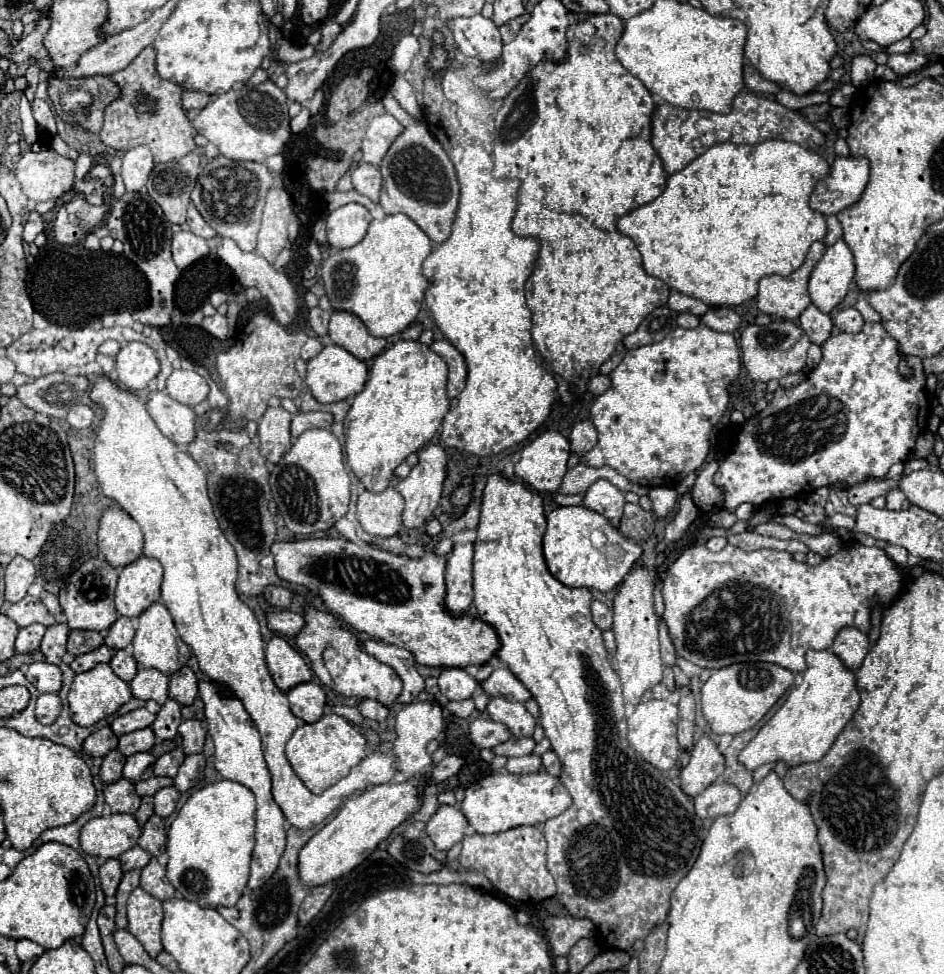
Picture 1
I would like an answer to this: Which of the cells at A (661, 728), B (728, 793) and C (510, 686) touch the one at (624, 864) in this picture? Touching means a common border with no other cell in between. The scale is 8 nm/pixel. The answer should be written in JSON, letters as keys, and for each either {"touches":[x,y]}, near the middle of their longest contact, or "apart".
{"A":{"touches":[645,759]},"B":{"touches":[694,810]},"C":{"touches":[517,678]}}

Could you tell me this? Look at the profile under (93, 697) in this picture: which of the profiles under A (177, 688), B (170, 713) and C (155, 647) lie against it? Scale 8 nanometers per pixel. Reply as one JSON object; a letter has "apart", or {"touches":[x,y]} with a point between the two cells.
{"A":"apart","B":"apart","C":"apart"}

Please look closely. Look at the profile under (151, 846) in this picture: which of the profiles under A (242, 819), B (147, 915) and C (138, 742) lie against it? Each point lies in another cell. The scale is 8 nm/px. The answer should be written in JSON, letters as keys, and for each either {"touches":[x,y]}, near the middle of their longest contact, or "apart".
{"A":{"touches":[166,840]},"B":"apart","C":"apart"}

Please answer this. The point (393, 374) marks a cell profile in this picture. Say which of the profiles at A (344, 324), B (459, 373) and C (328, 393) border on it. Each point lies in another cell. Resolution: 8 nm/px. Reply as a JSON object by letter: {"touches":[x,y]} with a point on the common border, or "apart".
{"A":{"touches":[380,353]},"B":{"touches":[447,369]},"C":{"touches":[364,383]}}

